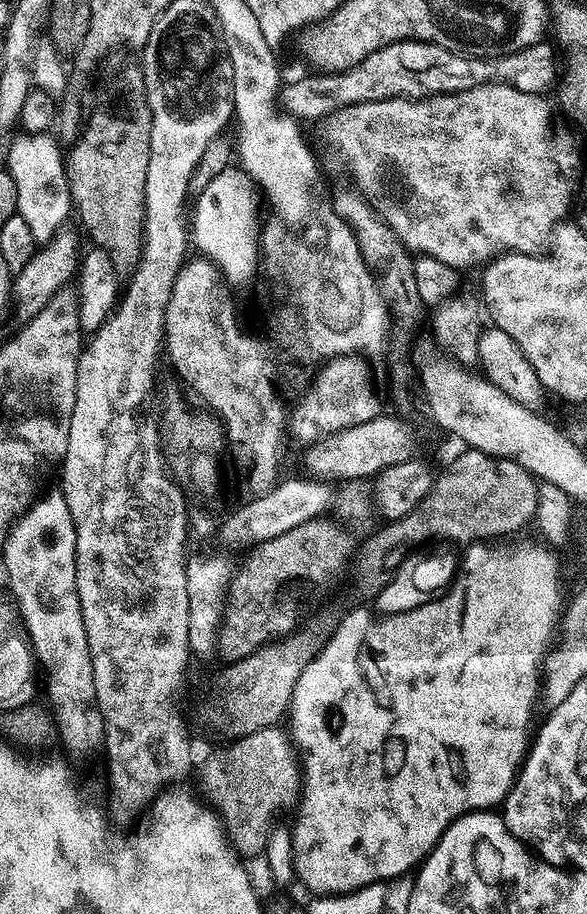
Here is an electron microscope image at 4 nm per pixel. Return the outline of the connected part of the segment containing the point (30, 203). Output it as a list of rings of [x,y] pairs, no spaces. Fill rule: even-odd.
[[[51,136],[21,137],[8,152],[6,170],[11,174],[15,186],[17,215],[25,219],[36,242],[45,244],[60,232],[60,226],[72,212],[66,162],[63,151],[60,152]]]

